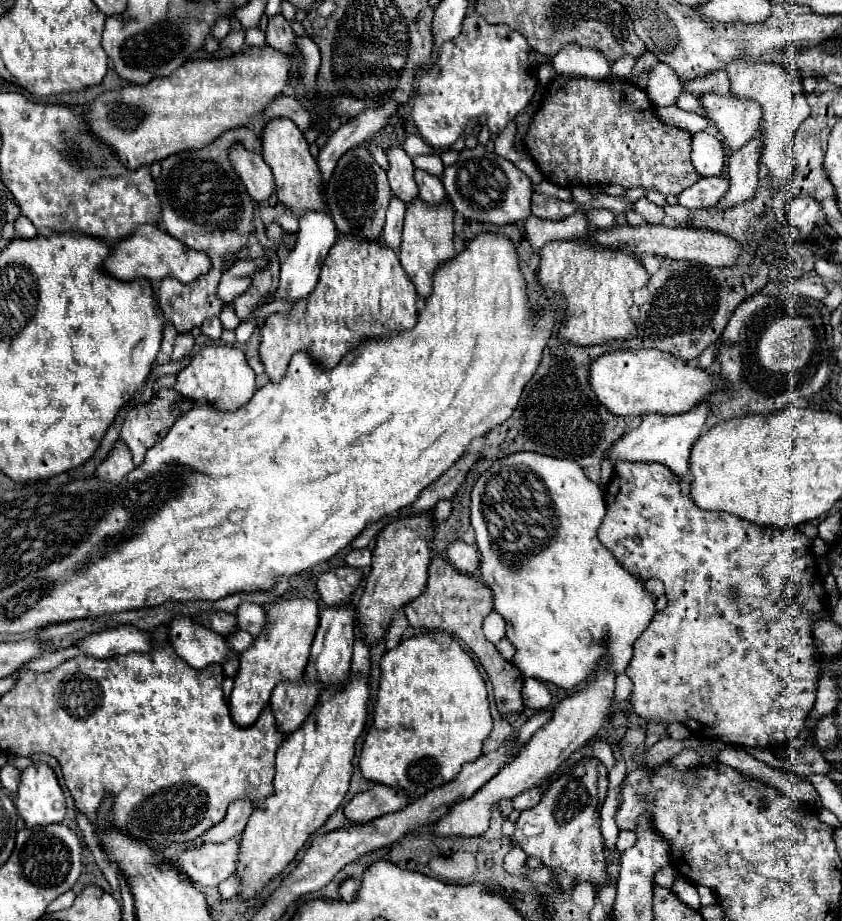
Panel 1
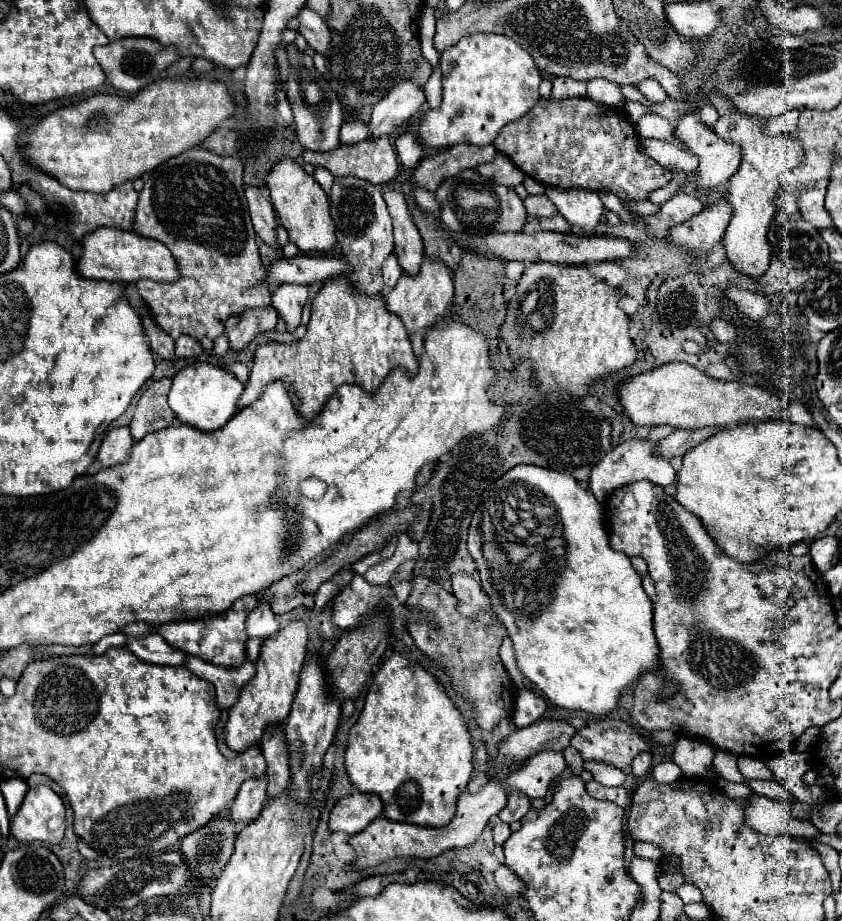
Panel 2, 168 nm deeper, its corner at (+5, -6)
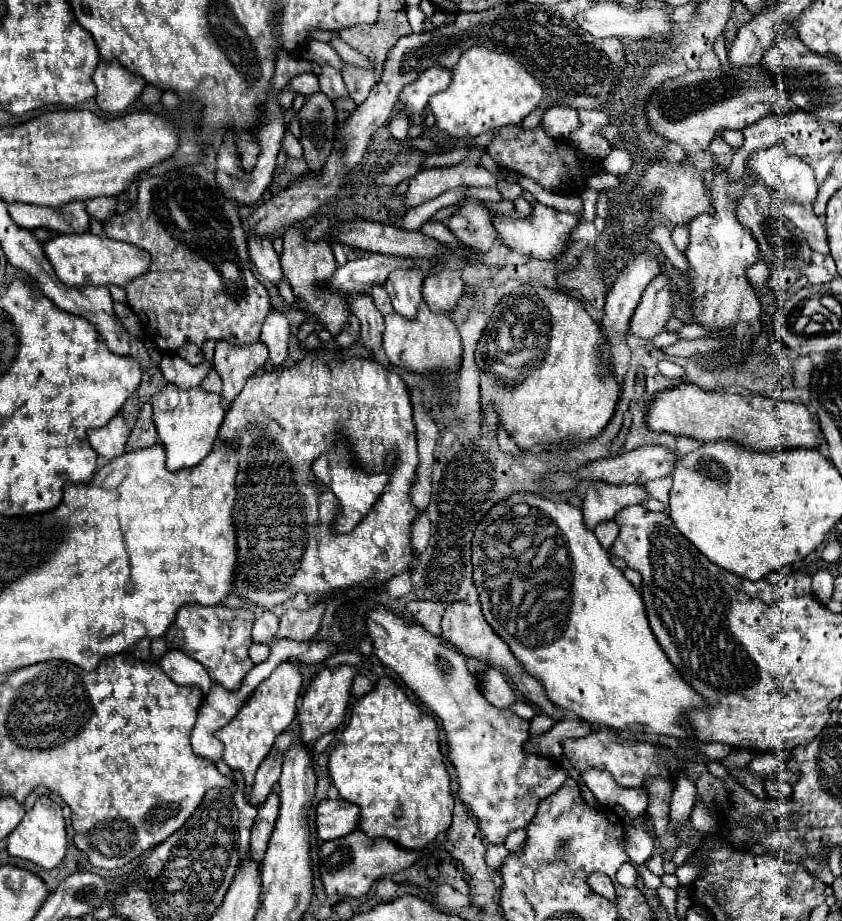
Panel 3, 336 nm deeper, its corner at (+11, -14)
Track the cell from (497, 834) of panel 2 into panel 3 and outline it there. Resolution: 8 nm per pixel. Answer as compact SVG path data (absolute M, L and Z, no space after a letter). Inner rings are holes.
M491 844L491 846L487 846L487 856L485 856L485 860L487 860L487 864L489 864L491 868L499 870L499 868L501 868L501 862L505 860L507 854L509 854L509 850L507 850L503 844Z

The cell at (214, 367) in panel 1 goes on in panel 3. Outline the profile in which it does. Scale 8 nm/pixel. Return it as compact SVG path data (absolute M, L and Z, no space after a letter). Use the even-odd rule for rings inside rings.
M168 383L162 392L151 398L151 404L152 408L159 407L153 408L153 420L167 450L167 468L171 472L195 466L213 450L219 426L225 416L223 398L219 394L211 394L201 388L179 390L177 386Z

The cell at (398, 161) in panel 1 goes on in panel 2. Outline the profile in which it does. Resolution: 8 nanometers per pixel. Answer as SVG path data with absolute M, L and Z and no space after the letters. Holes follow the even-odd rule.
M389 188L383 192L383 198L393 218L393 238L395 238L395 254L399 266L405 274L415 276L423 262L423 240L419 236L419 230L411 220L403 194Z

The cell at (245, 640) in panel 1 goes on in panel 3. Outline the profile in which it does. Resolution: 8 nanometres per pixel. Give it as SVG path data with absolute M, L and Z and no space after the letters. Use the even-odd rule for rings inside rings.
M253 644L249 648L249 658L253 660L253 664L263 662L267 658L267 654L269 654L269 646L267 644Z

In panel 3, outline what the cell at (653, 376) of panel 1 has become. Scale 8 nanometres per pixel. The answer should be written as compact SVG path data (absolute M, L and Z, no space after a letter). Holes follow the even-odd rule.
M681 382L673 388L657 392L647 404L645 424L655 432L667 432L673 436L689 436L701 442L713 440L735 440L753 450L785 450L785 448L815 448L819 444L819 424L813 420L813 414L803 404L793 404L785 400L765 398L759 394L727 394L727 392L709 392L691 382Z

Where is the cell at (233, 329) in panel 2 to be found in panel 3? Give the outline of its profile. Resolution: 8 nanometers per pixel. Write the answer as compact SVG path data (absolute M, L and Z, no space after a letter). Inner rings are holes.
M227 340L215 342L213 368L223 380L223 404L229 406L235 396L243 390L245 380L267 364L269 350L263 342L253 344L231 344Z

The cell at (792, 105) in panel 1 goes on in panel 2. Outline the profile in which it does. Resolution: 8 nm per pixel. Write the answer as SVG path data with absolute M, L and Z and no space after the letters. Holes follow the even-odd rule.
M739 112L719 118L719 122L715 124L715 134L719 138L741 146L741 166L737 174L727 182L727 188L723 192L725 202L733 210L723 234L723 248L731 266L753 278L763 276L763 272L769 268L771 246L767 242L767 228L775 214L773 196L781 186L779 176L783 172L793 172L803 160L801 144L795 136L765 136L761 132L761 126L763 122L759 122L757 118L749 118Z

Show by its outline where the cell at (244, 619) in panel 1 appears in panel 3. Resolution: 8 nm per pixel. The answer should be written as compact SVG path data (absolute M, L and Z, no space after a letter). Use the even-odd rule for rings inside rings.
M271 610L257 614L253 622L253 642L271 644L277 634L277 628L279 628L279 618Z

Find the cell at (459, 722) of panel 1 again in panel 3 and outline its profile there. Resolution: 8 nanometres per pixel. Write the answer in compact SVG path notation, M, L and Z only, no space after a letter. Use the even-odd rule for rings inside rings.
M389 676L381 678L369 694L353 704L349 726L329 756L329 774L341 798L361 806L359 828L369 838L383 836L399 842L399 846L407 850L423 850L451 826L455 798L451 792L451 774L439 748L437 722L433 716L421 714L421 708L411 702L403 688Z

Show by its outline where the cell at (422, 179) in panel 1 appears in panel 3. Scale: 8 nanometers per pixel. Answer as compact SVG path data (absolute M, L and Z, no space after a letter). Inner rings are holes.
M441 270L439 274L427 274L423 282L423 298L431 308L443 308L451 312L463 294L463 278L459 270Z

